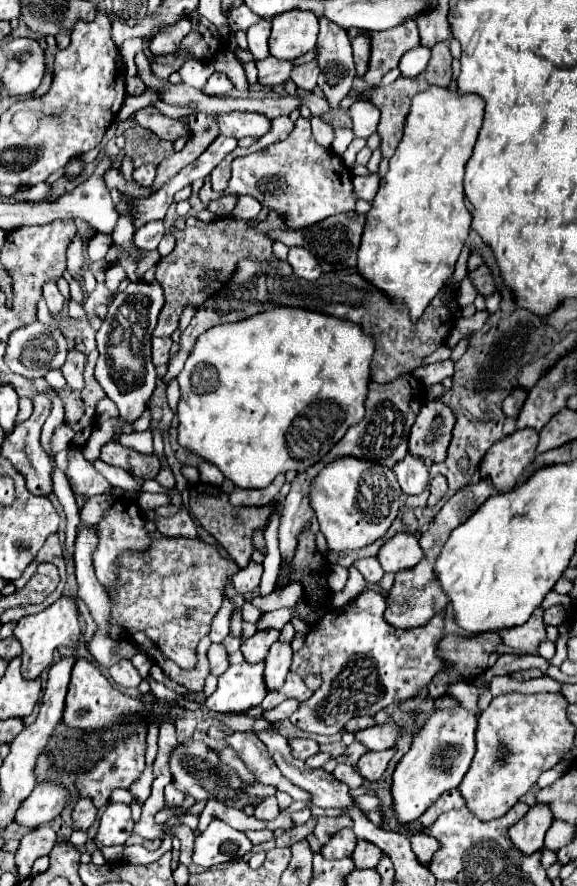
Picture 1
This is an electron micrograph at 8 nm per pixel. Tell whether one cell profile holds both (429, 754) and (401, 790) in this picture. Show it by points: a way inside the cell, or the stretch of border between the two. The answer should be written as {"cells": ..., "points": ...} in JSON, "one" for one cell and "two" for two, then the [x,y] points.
{"cells":"one","points":[[410,771]]}

